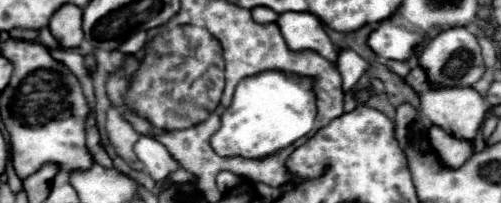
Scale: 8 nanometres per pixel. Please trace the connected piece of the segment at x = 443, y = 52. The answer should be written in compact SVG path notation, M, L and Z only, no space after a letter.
M463 26L441 30L435 38L429 38L425 42L425 46L421 46L417 58L419 58L419 66L427 74L427 82L429 82L431 88L471 86L485 72L485 64L483 64L483 58L481 58L481 50L479 50L479 44L477 44L477 36L473 36Z

